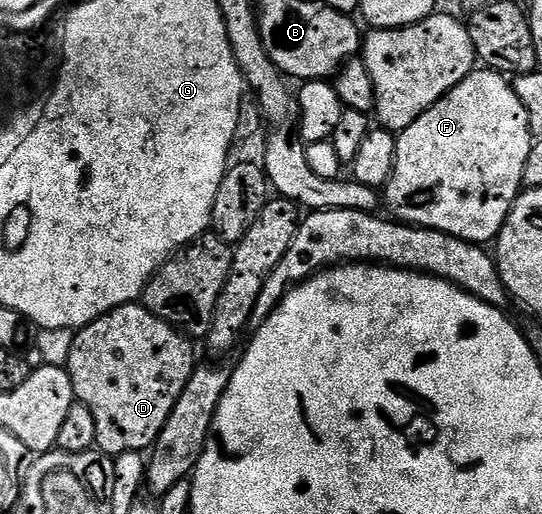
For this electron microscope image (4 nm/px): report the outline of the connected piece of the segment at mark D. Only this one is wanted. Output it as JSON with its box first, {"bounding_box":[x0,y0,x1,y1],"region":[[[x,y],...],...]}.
{"bounding_box":[67,302,198,457],"region":[[[139,302],[127,303],[79,328],[73,337],[67,372],[79,403],[94,413],[95,450],[113,457],[122,453],[144,453],[162,433],[182,389],[198,366],[193,340],[178,327],[154,317]]]}

